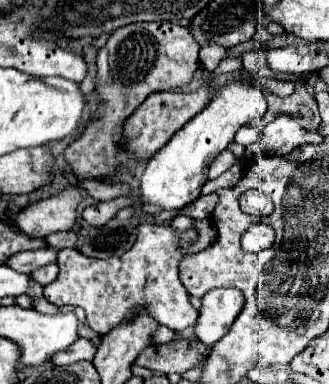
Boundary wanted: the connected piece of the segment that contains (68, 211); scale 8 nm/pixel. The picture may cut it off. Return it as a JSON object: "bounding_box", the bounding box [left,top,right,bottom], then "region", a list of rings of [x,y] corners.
{"bounding_box":[16,184,82,238],"region":[[[72,184],[58,196],[28,204],[16,216],[16,226],[30,238],[44,238],[54,232],[68,232],[76,224],[76,206],[82,200],[82,188]]]}

